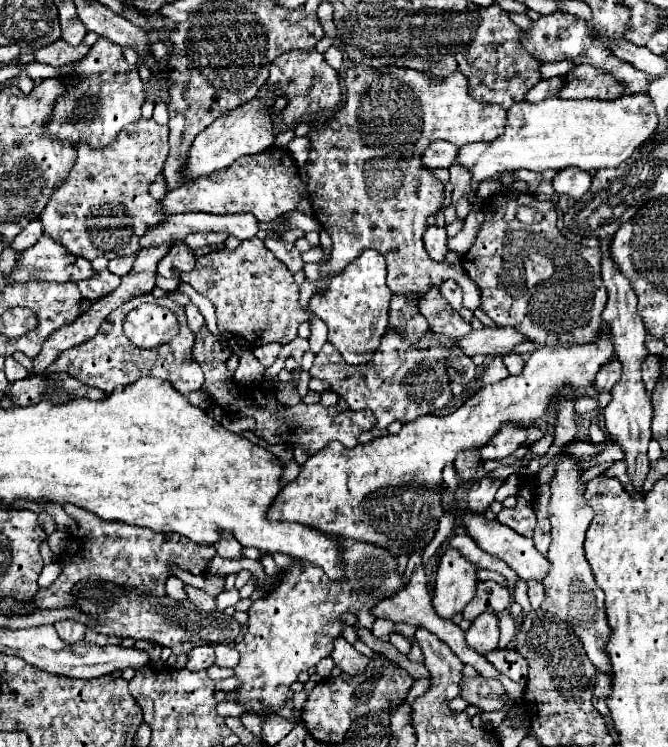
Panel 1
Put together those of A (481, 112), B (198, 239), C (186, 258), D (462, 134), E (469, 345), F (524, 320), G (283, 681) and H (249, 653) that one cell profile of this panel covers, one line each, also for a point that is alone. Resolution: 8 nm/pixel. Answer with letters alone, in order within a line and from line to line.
A D
B
C
E
F
G H

